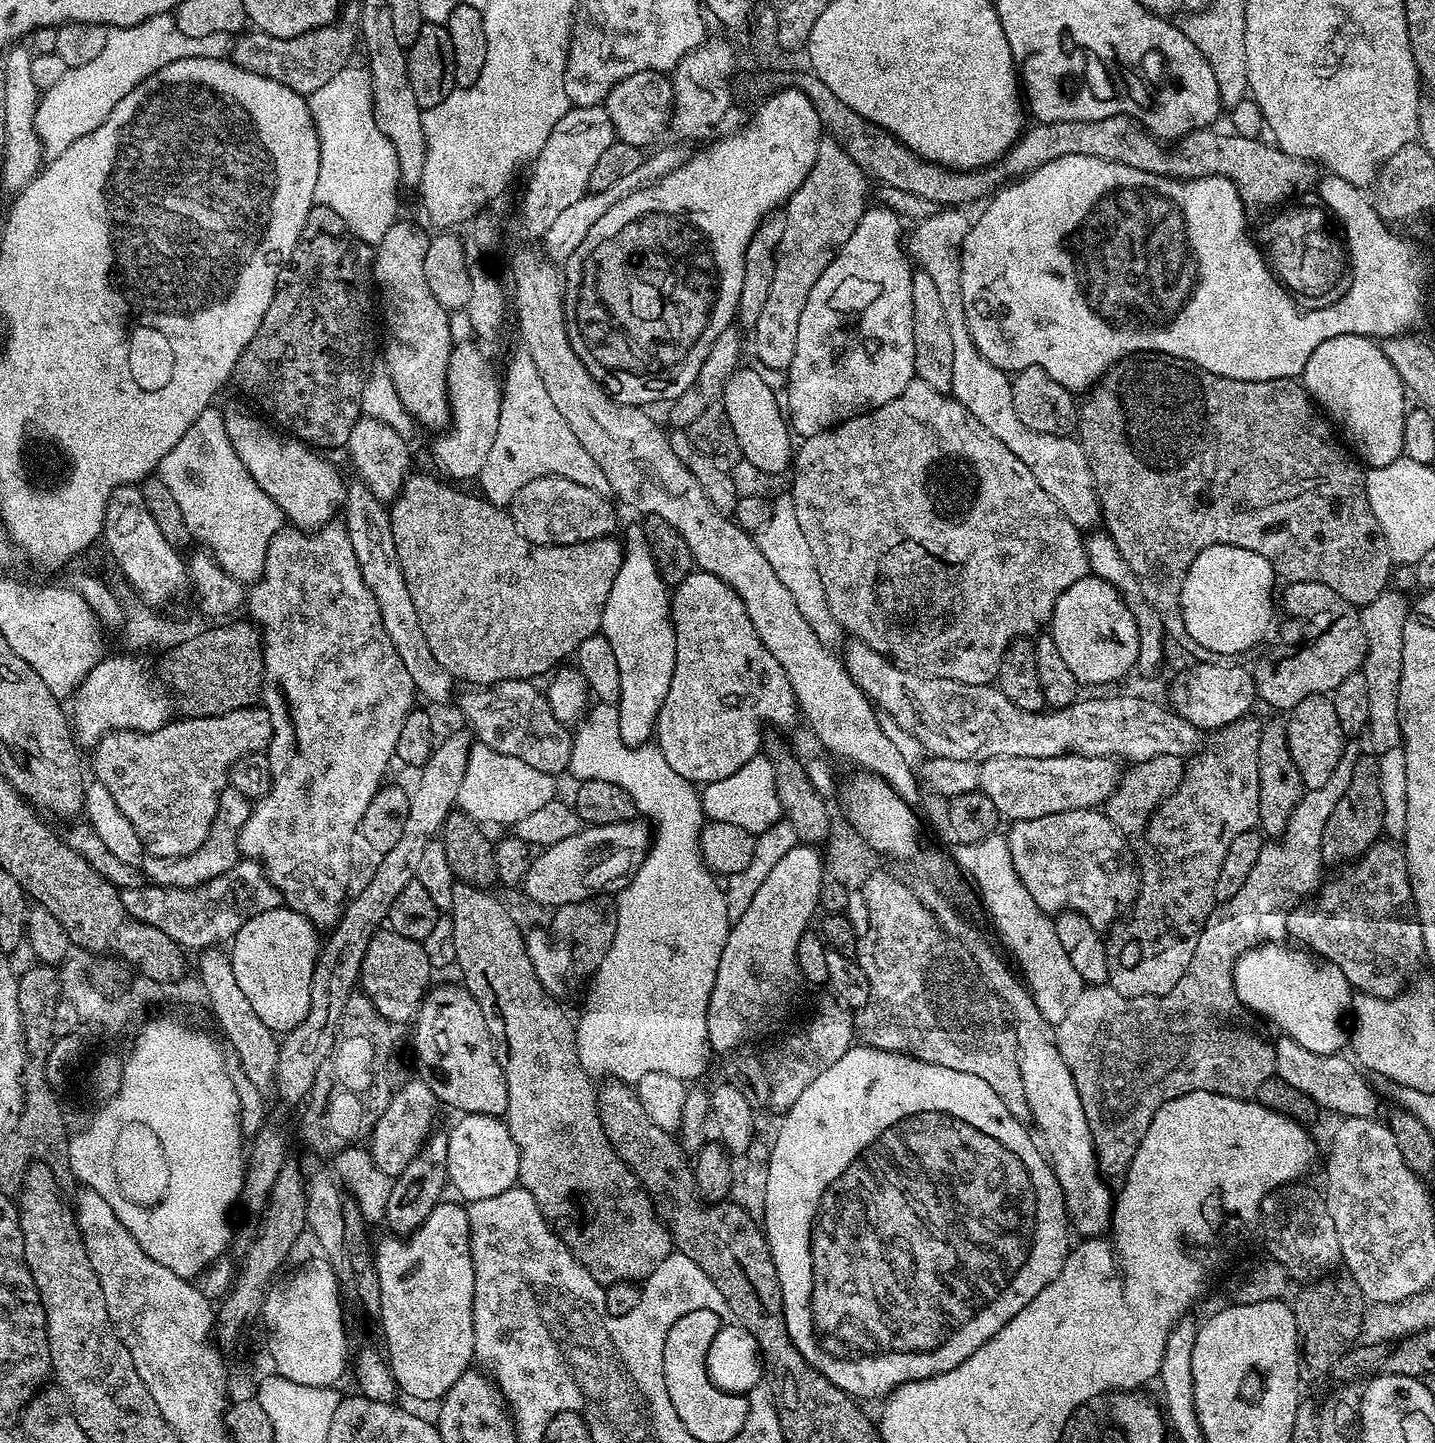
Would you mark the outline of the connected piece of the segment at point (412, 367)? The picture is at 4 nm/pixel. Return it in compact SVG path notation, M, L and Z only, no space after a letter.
M397 222L386 230L386 238L375 245L372 261L372 278L378 289L378 296L384 299L384 324L388 327L388 341L382 344L382 364L388 369L394 382L394 390L398 390L398 398L402 398L402 406L411 414L421 429L436 428L443 430L448 427L450 413L448 411L448 387L446 372L450 362L454 343L448 325L449 309L443 308L430 291L430 282L426 282L426 246L430 239L416 224Z

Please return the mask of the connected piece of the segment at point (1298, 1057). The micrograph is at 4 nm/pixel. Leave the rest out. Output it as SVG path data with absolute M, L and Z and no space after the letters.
M1281 1035L1279 1039L1280 1041L1275 1041L1274 1044L1276 1050L1276 1075L1280 1076L1291 1086L1294 1086L1295 1089L1302 1090L1303 1094L1308 1094L1320 1110L1325 1113L1326 1111L1337 1112L1337 1117L1340 1118L1346 1116L1375 1117L1377 1115L1376 1092L1368 1085L1367 1078L1369 1079L1369 1077L1351 1059L1348 1061L1344 1054L1319 1056L1310 1050L1306 1050L1306 1046L1298 1046L1298 1042L1294 1042L1288 1036Z

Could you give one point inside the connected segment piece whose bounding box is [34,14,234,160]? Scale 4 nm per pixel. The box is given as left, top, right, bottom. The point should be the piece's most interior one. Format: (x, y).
(85, 95)

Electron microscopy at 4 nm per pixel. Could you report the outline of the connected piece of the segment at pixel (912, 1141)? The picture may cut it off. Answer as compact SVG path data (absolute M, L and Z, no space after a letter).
M853 1046L802 1090L798 1102L783 1113L781 1120L784 1121L776 1132L776 1141L770 1144L762 1231L768 1239L782 1294L786 1330L802 1358L848 1396L861 1401L879 1401L900 1384L954 1370L954 1366L966 1362L978 1346L994 1338L1026 1302L1034 1302L1038 1293L1058 1278L1070 1251L1070 1221L1062 1186L1058 1186L1058 1178L1052 1173L1041 1145L1031 1131L1024 1129L1027 1128L1025 1121L1014 1118L1002 1098L998 1098L982 1078L974 1078L974 1074L962 1070L946 1070L946 1066L934 1066L900 1052Z

